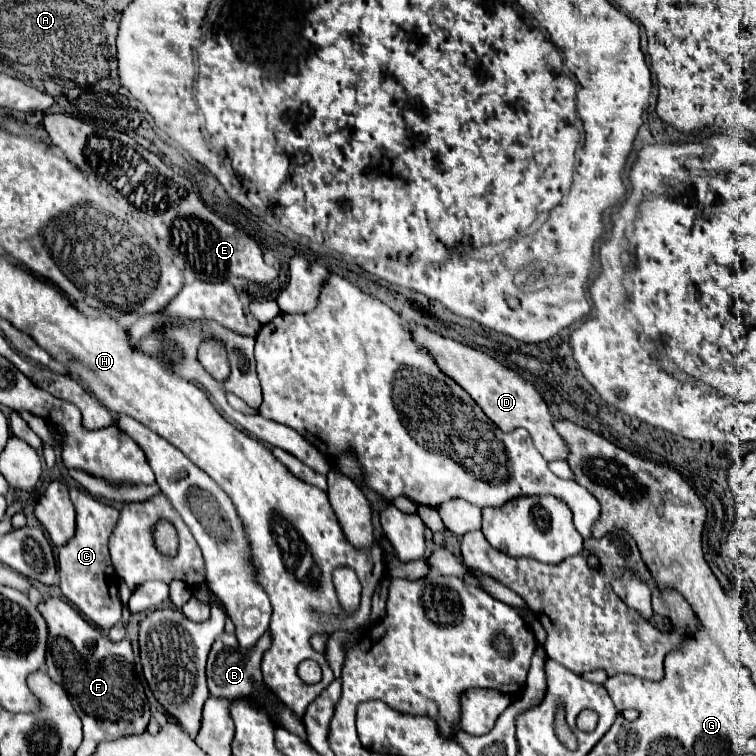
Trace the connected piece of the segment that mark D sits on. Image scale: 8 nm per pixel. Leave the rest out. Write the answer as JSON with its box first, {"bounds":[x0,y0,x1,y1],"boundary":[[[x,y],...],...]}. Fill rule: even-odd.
{"bounds":[406,324,568,462],"boundary":[[[406,324],[414,342],[428,350],[430,356],[436,360],[438,368],[452,380],[456,380],[456,384],[460,384],[470,398],[482,408],[482,412],[496,422],[496,426],[504,432],[512,432],[516,428],[524,428],[530,432],[538,452],[550,462],[550,460],[566,460],[568,454],[568,446],[564,446],[564,440],[560,438],[560,434],[552,428],[552,416],[548,412],[546,402],[542,400],[540,392],[534,388],[534,384],[526,382],[516,370],[500,364],[498,360],[494,360],[490,354],[470,348],[466,344],[460,344],[456,340],[444,338],[438,332],[432,332],[424,326],[418,324]]]}

